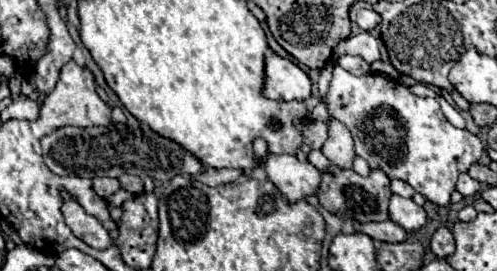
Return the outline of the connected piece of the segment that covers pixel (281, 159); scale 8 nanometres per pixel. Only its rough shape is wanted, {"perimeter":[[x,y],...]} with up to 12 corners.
{"perimeter":[[267,154],[267,178],[297,202],[313,194],[321,172],[289,154]]}

